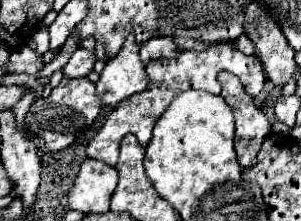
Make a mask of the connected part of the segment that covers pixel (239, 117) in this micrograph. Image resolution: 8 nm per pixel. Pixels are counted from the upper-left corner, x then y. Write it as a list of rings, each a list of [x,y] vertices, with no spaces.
[[[228,71],[218,75],[222,85],[222,97],[230,105],[236,117],[236,153],[240,167],[252,167],[256,153],[260,151],[266,135],[270,135],[270,123],[260,109],[256,109],[252,97],[244,91],[240,79]]]

